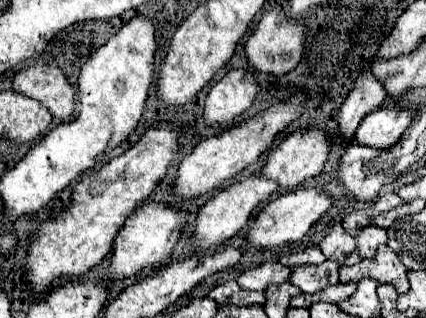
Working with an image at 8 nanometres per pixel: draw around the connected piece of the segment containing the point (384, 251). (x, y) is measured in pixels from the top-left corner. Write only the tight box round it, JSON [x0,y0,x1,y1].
[339,245,409,293]

